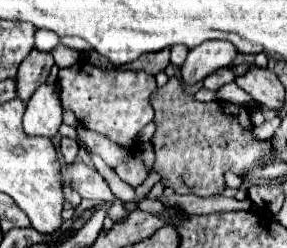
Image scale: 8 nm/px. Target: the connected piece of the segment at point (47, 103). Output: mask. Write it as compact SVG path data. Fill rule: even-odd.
M41 84L27 102L23 128L31 136L51 138L53 134L57 134L59 124L61 124L59 90L55 84Z

